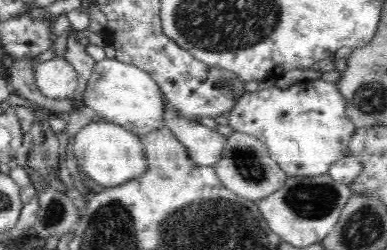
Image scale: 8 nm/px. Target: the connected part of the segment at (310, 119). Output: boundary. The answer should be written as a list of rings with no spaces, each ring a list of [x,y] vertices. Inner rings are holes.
[[[317,78],[315,80],[308,80],[302,82],[296,82],[289,87],[277,87],[272,86],[257,92],[248,92],[238,103],[237,106],[228,113],[229,118],[229,126],[232,127],[236,131],[240,131],[240,133],[248,133],[258,138],[262,143],[267,145],[268,151],[272,156],[274,161],[277,161],[281,168],[285,170],[285,172],[289,175],[290,178],[297,177],[311,177],[316,178],[317,176],[321,176],[329,173],[330,167],[334,165],[338,161],[338,159],[342,159],[342,157],[348,155],[350,153],[349,147],[352,145],[353,135],[357,133],[357,124],[353,122],[352,119],[349,118],[349,114],[347,112],[348,109],[348,100],[345,98],[345,95],[341,92],[338,83],[332,83],[328,81],[324,81],[321,78]]]

